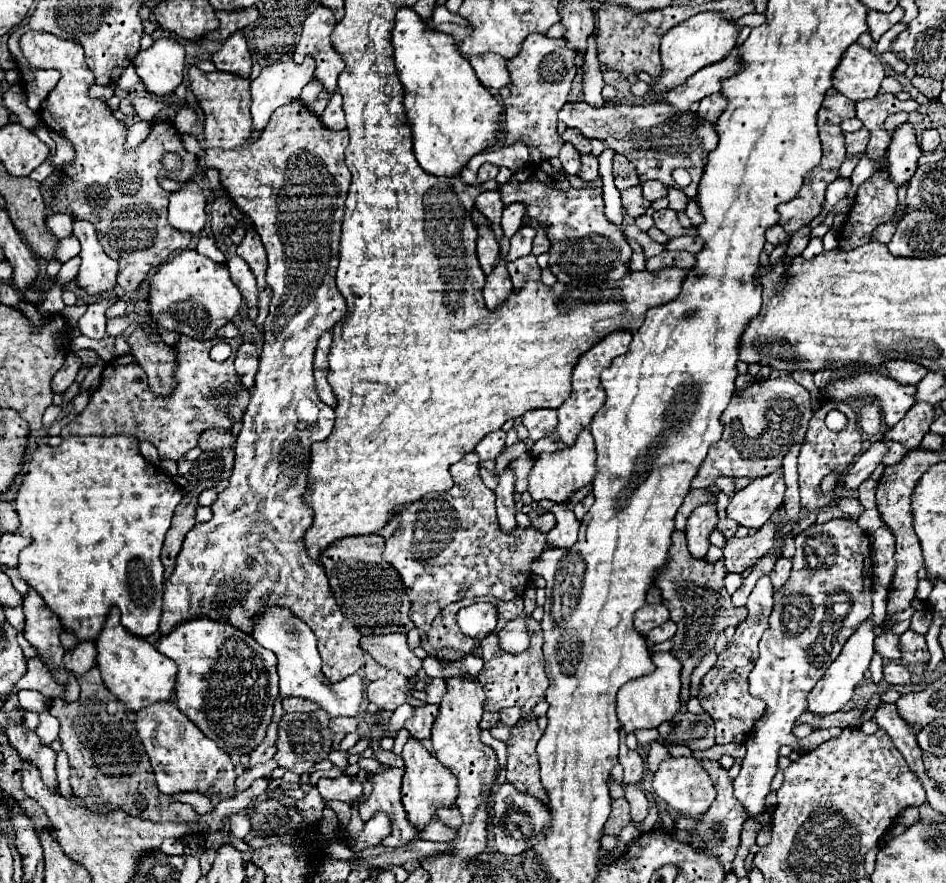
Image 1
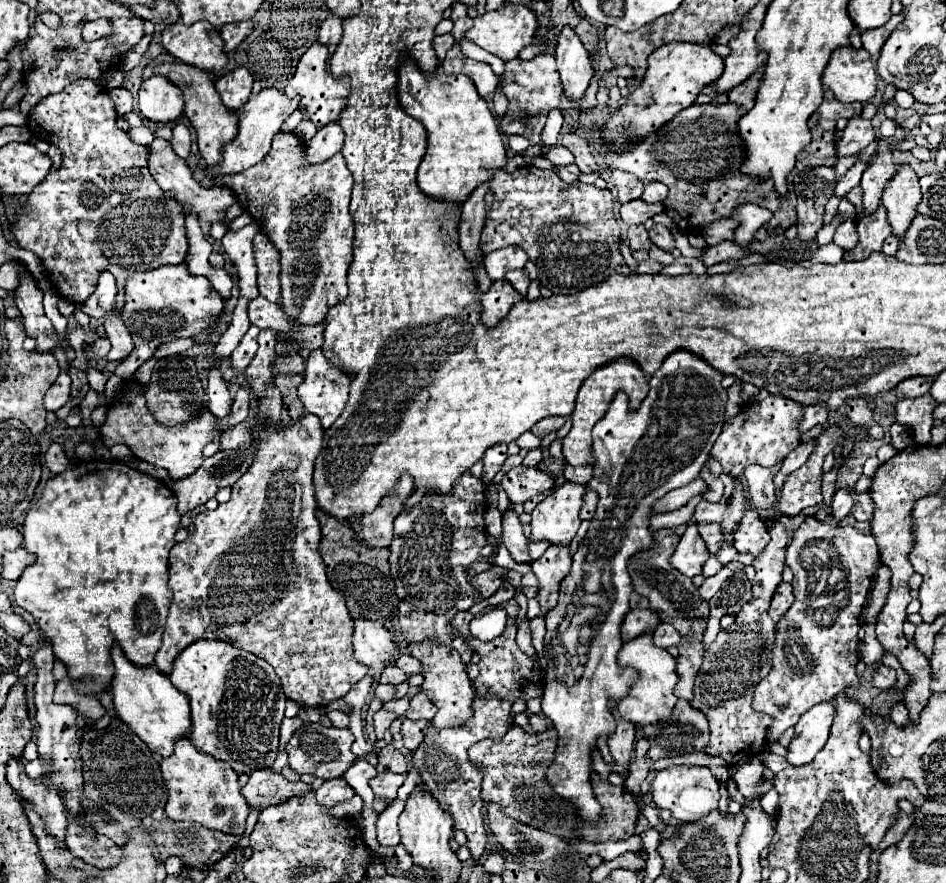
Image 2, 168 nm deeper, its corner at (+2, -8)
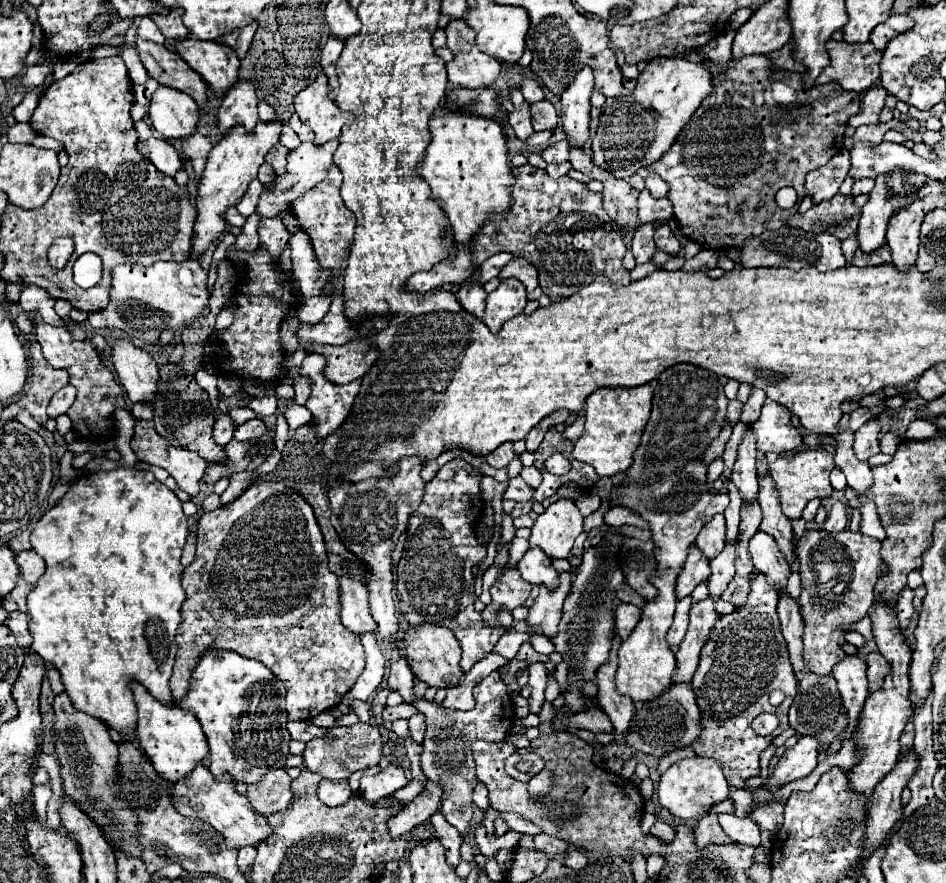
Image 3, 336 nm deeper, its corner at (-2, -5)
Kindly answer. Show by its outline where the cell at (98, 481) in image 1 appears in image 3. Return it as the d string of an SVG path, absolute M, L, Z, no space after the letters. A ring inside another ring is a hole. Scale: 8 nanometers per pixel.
M143 469L97 471L97 473L87 473L87 475L79 477L77 481L73 481L69 485L67 493L37 521L37 525L31 533L31 547L43 557L43 561L47 565L45 573L39 577L39 581L35 583L35 587L27 595L27 609L31 615L29 631L33 635L31 649L59 669L65 691L71 697L75 707L79 707L87 715L101 719L103 723L107 723L109 727L113 727L117 731L121 731L121 729L127 729L127 733L135 731L137 709L135 709L133 693L129 689L131 679L145 685L147 691L153 697L157 697L159 701L163 701L163 703L175 701L171 697L171 691L167 689L167 681L171 677L171 669L173 669L173 661L175 661L175 643L173 641L175 641L175 631L181 623L179 611L185 601L185 591L181 587L181 573L183 573L181 551L183 551L185 539L187 539L187 517L181 509L181 501L177 499L177 495L171 489L167 489L161 481L157 481L151 471L143 471Z

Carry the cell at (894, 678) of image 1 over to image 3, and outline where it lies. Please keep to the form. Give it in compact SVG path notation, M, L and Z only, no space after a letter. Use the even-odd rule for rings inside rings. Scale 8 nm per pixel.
M869 661L867 663L867 679L871 685L871 691L879 691L883 685L885 675L891 671L889 663L881 663L881 661Z

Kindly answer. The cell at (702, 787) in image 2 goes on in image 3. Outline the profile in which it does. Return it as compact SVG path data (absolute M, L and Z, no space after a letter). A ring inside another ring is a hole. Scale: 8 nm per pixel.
M693 757L693 759L681 759L673 763L659 781L657 797L661 807L669 809L679 819L699 819L711 811L717 803L725 801L729 797L729 783L721 771L721 765L717 761L711 761L707 757Z

